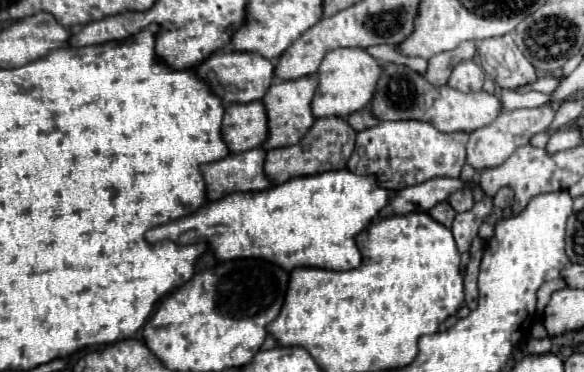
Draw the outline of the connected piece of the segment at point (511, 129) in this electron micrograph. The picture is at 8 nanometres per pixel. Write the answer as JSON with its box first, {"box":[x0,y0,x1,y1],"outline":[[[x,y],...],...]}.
{"box":[466,104,554,170],"outline":[[[542,104],[538,108],[520,108],[520,110],[502,110],[498,118],[484,128],[478,128],[470,132],[468,144],[466,144],[466,162],[474,170],[486,170],[500,166],[516,148],[530,142],[530,138],[538,132],[544,132],[548,124],[554,118],[554,110],[550,104]]]}

